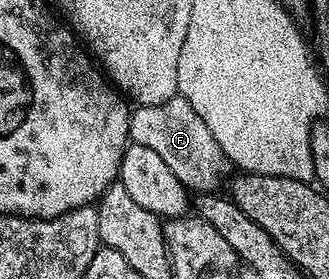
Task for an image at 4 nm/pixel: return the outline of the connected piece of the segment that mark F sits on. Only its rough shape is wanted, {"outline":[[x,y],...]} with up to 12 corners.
{"outline":[[177,95],[131,109],[128,138],[185,188],[212,194],[230,171],[222,146]]}

